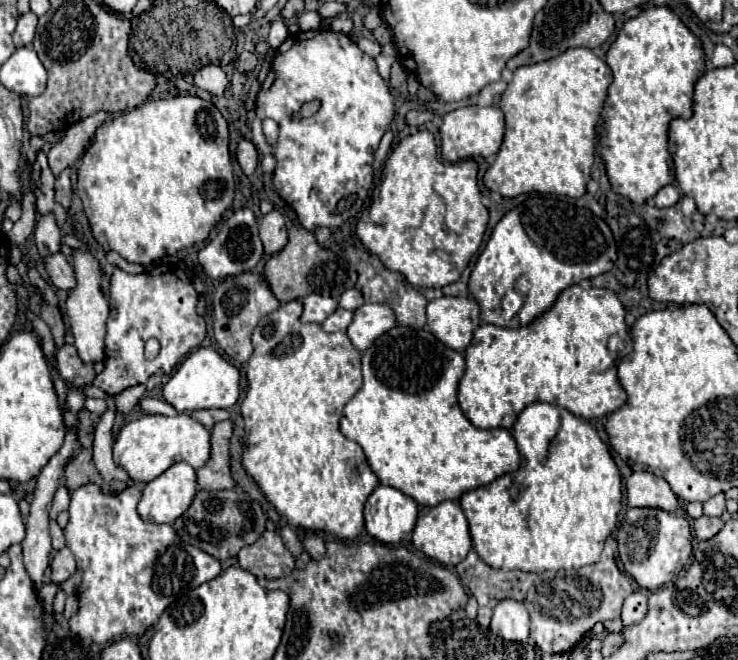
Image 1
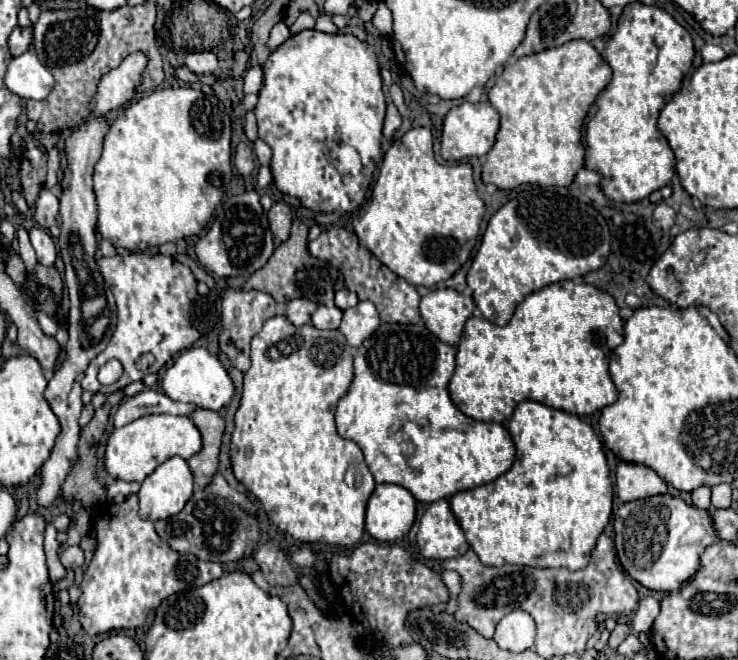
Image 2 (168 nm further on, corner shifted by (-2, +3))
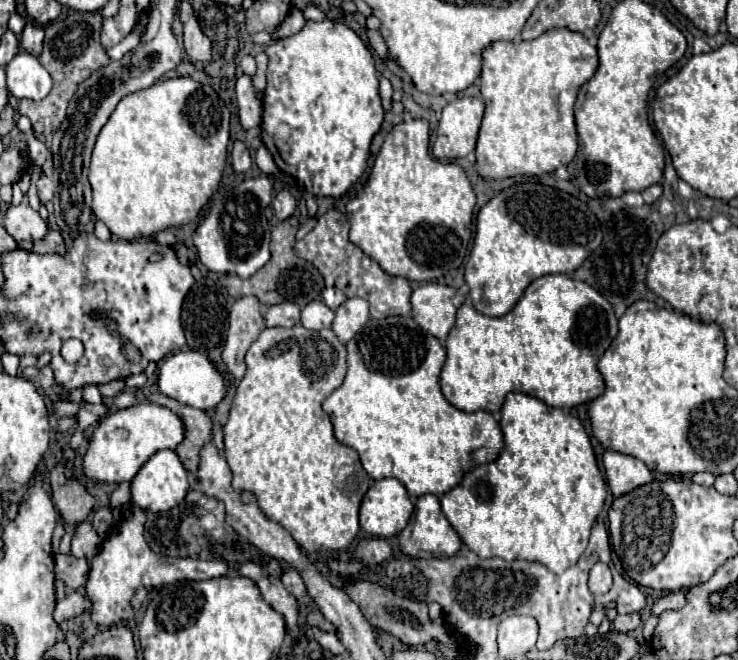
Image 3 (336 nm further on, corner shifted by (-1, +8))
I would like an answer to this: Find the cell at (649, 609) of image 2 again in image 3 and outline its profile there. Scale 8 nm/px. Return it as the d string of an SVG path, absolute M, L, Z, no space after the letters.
M672 592L672 594L658 598L652 604L652 614L662 614L664 610L676 610L682 606L684 606L684 592Z

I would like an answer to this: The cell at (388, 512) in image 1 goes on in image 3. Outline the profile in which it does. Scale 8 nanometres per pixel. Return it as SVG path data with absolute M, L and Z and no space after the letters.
M376 480L362 500L360 526L372 536L390 538L406 528L412 512L414 504L400 480Z

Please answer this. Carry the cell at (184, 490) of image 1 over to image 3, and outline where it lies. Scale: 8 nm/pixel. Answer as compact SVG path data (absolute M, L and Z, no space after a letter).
M158 450L132 478L130 492L132 502L138 504L144 512L166 512L168 508L180 504L180 500L184 500L184 496L188 494L188 474L178 454L174 450Z

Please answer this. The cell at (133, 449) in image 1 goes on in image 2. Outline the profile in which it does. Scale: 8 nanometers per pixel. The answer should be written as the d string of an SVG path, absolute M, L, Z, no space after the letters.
M145 415L139 417L113 433L107 439L105 447L105 469L111 477L121 481L137 481L141 483L147 475L151 475L163 461L173 455L189 459L201 449L201 433L193 425L189 417L183 415Z

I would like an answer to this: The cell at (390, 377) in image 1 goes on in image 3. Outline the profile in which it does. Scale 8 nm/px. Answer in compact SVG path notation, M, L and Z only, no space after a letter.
M410 316L370 320L348 344L348 374L344 384L324 400L324 410L334 424L336 438L354 448L370 478L398 478L412 496L440 496L476 466L490 464L504 450L500 424L490 412L464 412L454 408L440 390L440 372L446 362L446 348L438 338L424 332Z

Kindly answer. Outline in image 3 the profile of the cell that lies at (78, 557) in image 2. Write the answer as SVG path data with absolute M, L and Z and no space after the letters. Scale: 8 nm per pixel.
M80 522L76 526L76 532L74 532L74 538L72 538L72 546L70 546L70 554L74 558L86 558L90 560L98 548L100 548L100 538L98 534L92 530L92 524L90 522Z

